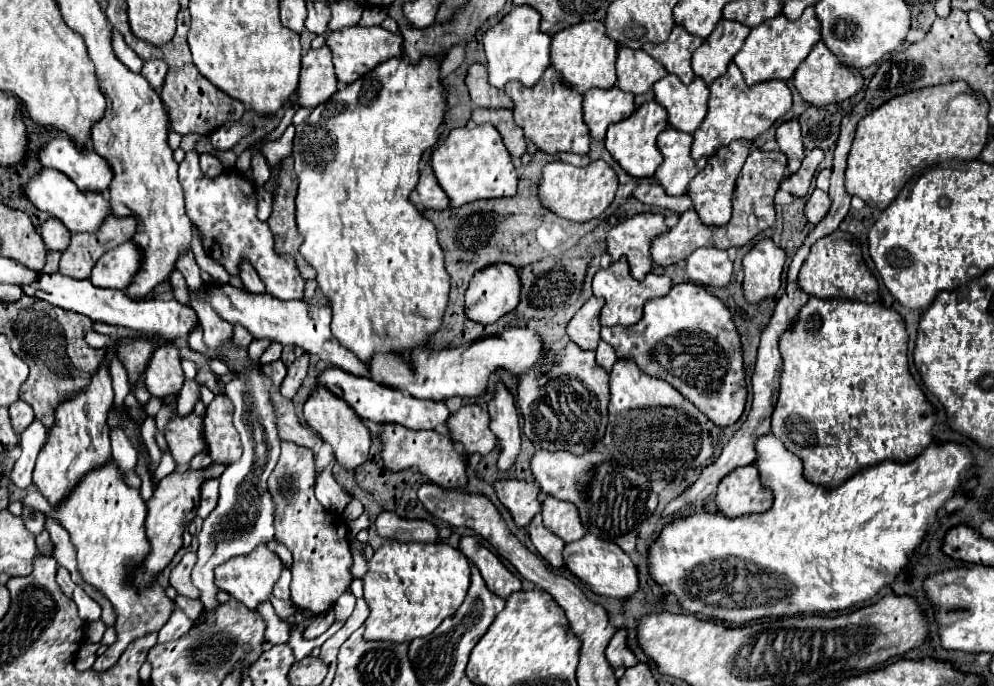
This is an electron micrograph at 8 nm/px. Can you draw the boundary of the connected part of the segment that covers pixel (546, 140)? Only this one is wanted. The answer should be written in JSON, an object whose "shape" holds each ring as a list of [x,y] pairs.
{"shape":[[[549,67],[535,87],[523,87],[519,81],[505,85],[505,93],[513,101],[513,113],[519,127],[523,127],[525,137],[537,145],[539,151],[557,155],[561,151],[587,155],[589,153],[589,129],[583,121],[583,95],[565,85],[557,73]]]}

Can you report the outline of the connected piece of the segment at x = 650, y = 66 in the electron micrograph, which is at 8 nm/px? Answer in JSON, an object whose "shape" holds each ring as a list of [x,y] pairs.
{"shape":[[[619,47],[619,53],[617,53],[617,87],[621,91],[633,93],[633,95],[641,95],[647,89],[651,89],[653,83],[659,81],[665,75],[667,75],[667,69],[659,61],[649,57],[643,49],[633,51],[633,49],[627,49],[627,47]]]}

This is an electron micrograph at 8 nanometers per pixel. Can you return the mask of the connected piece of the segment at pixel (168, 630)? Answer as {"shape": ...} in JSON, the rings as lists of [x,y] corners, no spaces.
{"shape":[[[175,605],[173,613],[169,617],[169,621],[163,625],[163,629],[159,631],[159,643],[167,643],[173,639],[179,639],[181,635],[185,635],[189,629],[193,627],[193,621]]]}

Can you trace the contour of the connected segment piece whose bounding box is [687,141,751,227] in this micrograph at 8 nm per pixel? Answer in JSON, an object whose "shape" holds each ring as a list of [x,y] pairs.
{"shape":[[[733,141],[733,145],[727,145],[727,147],[721,147],[719,153],[715,153],[709,161],[707,161],[707,167],[689,183],[689,189],[687,189],[687,195],[691,197],[693,201],[693,209],[697,211],[699,219],[705,223],[705,225],[725,225],[729,223],[731,219],[731,197],[733,197],[733,189],[735,189],[735,179],[747,159],[751,151],[751,143],[749,141]]]}

